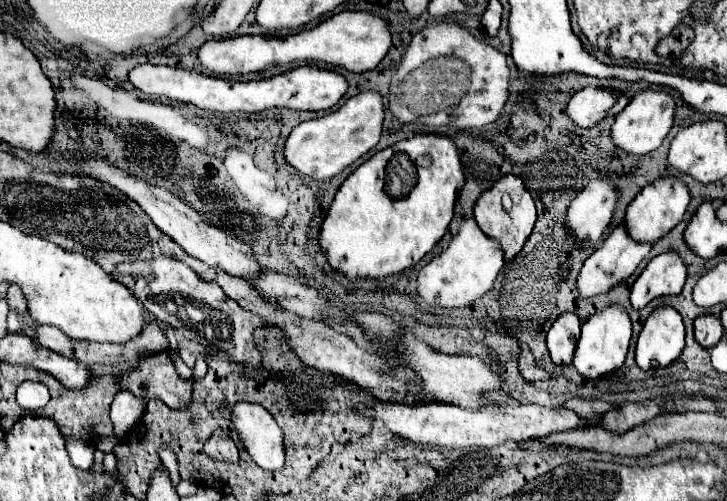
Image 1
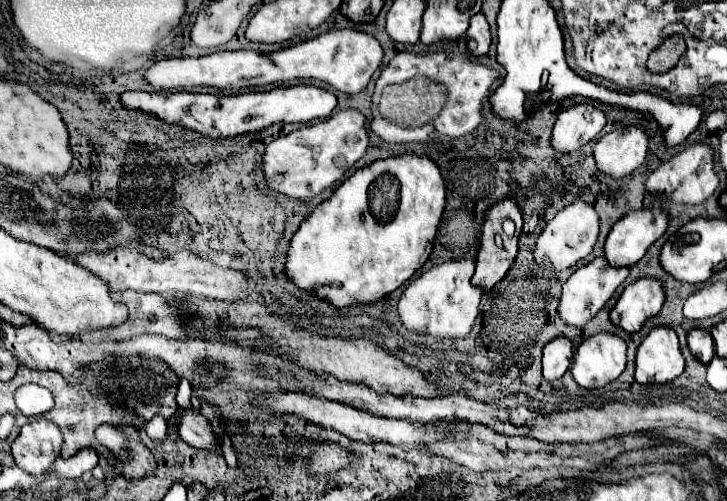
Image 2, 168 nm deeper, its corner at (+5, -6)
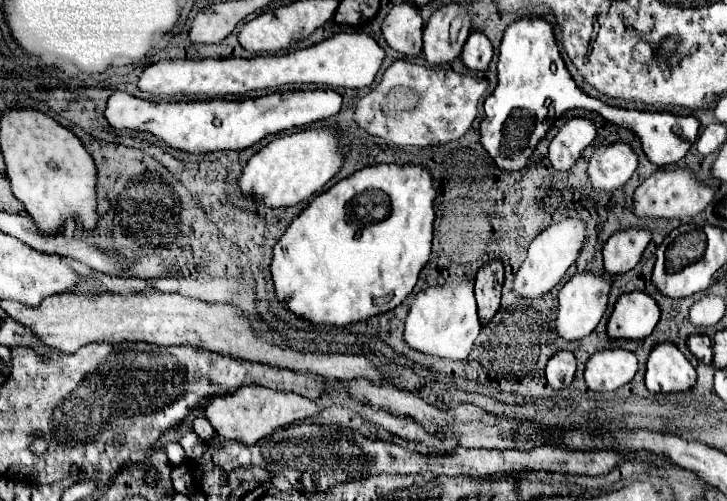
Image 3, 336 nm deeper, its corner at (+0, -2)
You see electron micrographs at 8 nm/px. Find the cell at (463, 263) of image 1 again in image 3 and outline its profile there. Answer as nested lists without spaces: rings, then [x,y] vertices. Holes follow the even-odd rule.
[[[468,282],[432,286],[420,292],[406,316],[404,340],[412,350],[422,354],[446,358],[446,360],[466,360],[470,354],[482,326],[476,314],[474,288]]]

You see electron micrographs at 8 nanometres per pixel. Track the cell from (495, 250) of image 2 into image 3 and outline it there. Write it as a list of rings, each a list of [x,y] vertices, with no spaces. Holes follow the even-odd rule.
[[[490,262],[478,270],[476,276],[476,300],[478,300],[478,316],[482,326],[486,326],[496,310],[500,308],[500,290],[504,280],[504,266],[502,262]]]

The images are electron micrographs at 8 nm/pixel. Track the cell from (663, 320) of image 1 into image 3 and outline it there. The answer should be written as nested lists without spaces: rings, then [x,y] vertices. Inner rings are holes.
[[[670,342],[654,346],[646,368],[646,388],[652,394],[686,392],[696,384],[696,370]]]

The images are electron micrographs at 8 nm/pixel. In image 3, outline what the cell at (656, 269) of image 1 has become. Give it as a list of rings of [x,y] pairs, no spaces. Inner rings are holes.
[[[644,292],[622,294],[608,320],[608,334],[614,340],[644,340],[652,334],[658,318],[660,308],[654,298]]]

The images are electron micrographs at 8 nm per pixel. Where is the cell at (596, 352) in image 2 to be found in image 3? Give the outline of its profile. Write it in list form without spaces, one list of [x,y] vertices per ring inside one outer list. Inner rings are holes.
[[[602,350],[586,364],[586,384],[592,392],[614,392],[628,384],[638,372],[638,360],[628,350]]]

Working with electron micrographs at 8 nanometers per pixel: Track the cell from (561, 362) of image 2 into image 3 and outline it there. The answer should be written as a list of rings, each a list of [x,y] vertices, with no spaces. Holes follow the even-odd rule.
[[[558,352],[546,364],[546,380],[550,388],[562,390],[570,386],[576,372],[576,358],[572,352]]]

